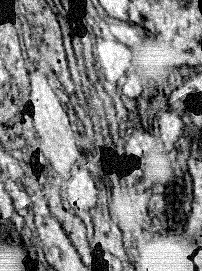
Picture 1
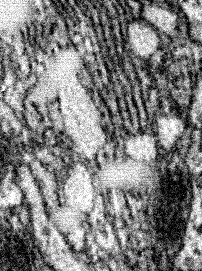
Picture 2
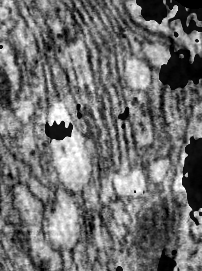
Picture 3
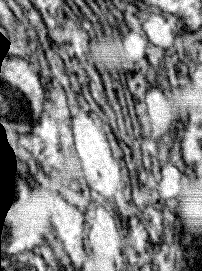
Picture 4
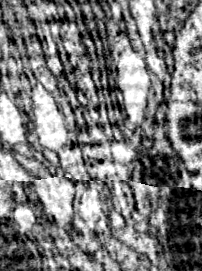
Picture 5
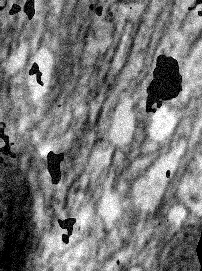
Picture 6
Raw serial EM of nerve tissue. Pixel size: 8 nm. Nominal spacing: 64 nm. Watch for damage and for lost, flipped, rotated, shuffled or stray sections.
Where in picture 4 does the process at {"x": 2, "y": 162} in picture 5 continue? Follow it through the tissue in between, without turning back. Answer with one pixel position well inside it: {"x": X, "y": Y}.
{"x": 69, "y": 222}

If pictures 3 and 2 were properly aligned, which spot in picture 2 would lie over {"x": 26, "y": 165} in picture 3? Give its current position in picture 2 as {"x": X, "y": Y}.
{"x": 40, "y": 136}

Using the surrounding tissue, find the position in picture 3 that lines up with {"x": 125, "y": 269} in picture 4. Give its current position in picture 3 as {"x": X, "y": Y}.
{"x": 82, "y": 266}

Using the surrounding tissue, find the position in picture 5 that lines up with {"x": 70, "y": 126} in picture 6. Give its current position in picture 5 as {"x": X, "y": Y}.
{"x": 102, "y": 129}

